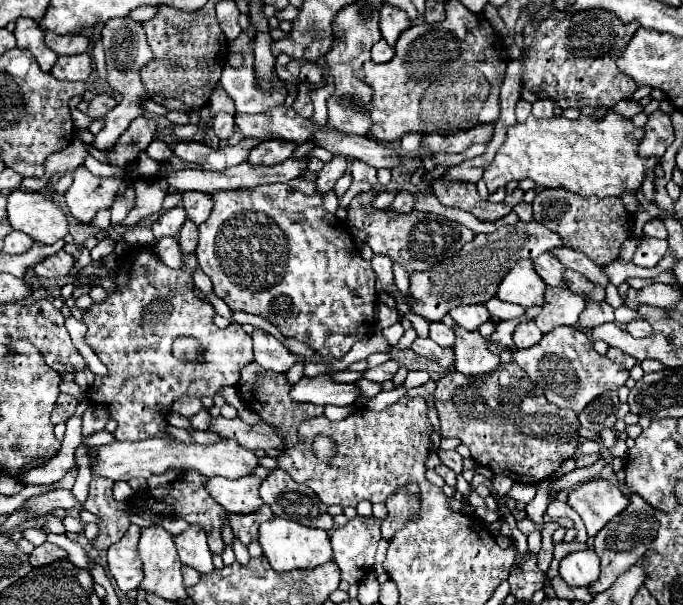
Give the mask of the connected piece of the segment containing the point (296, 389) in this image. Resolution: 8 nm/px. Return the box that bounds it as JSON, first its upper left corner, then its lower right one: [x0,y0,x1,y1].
[289,374,361,406]

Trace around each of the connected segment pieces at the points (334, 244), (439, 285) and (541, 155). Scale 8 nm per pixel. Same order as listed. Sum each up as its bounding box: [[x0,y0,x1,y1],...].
[[197,178,377,358],[409,220,565,322],[483,112,659,198]]

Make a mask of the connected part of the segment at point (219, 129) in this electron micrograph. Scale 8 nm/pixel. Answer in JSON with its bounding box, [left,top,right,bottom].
[213,112,235,140]

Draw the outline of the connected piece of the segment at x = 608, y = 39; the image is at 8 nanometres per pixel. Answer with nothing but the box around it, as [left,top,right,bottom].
[523,10,637,108]

